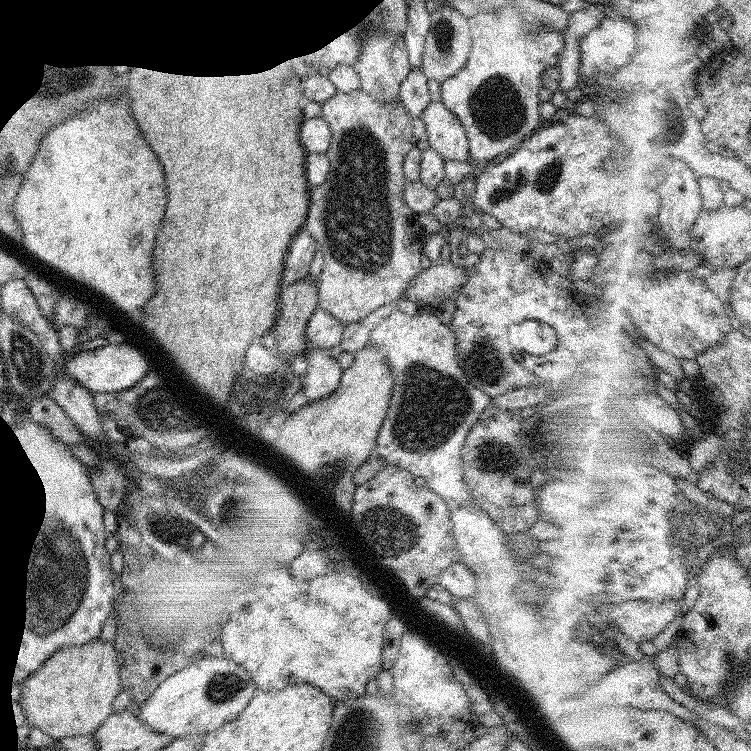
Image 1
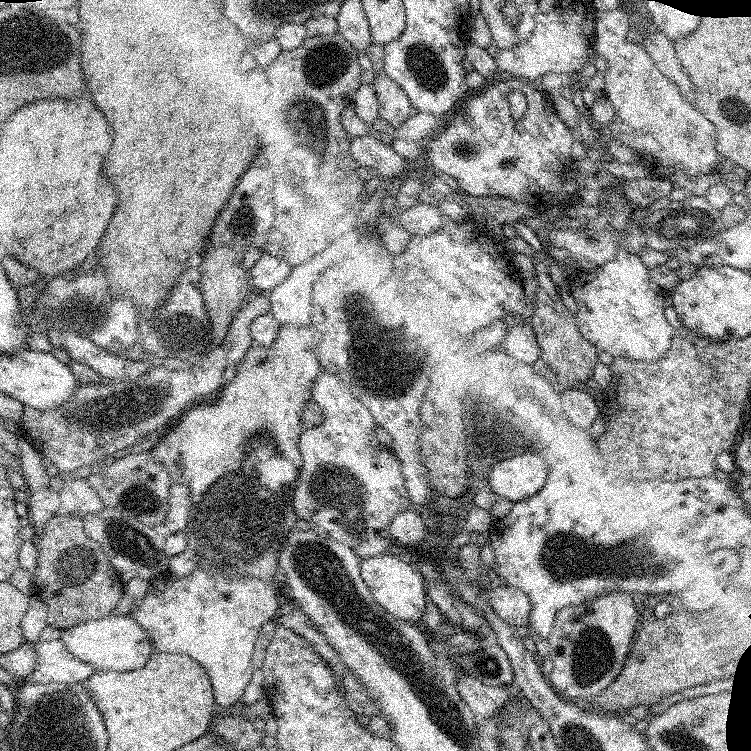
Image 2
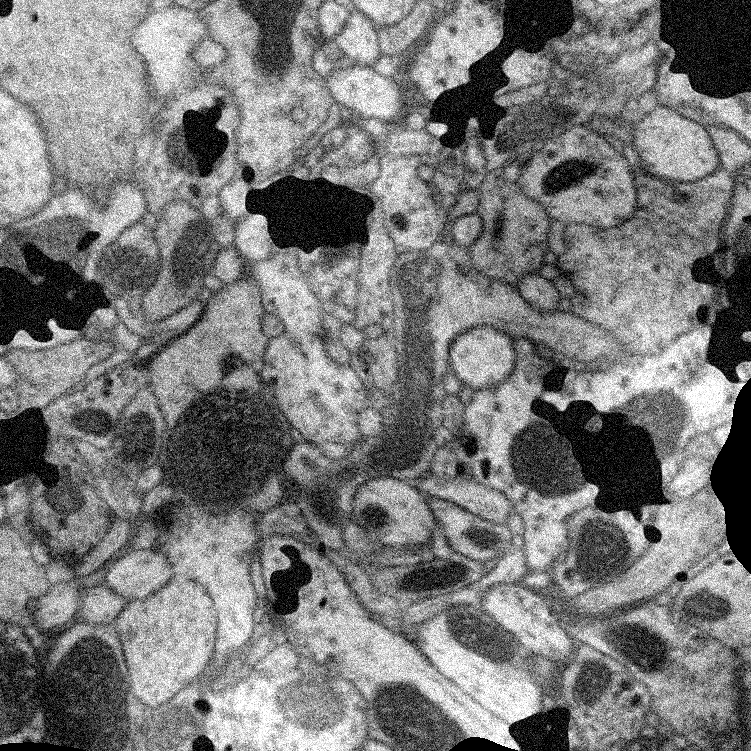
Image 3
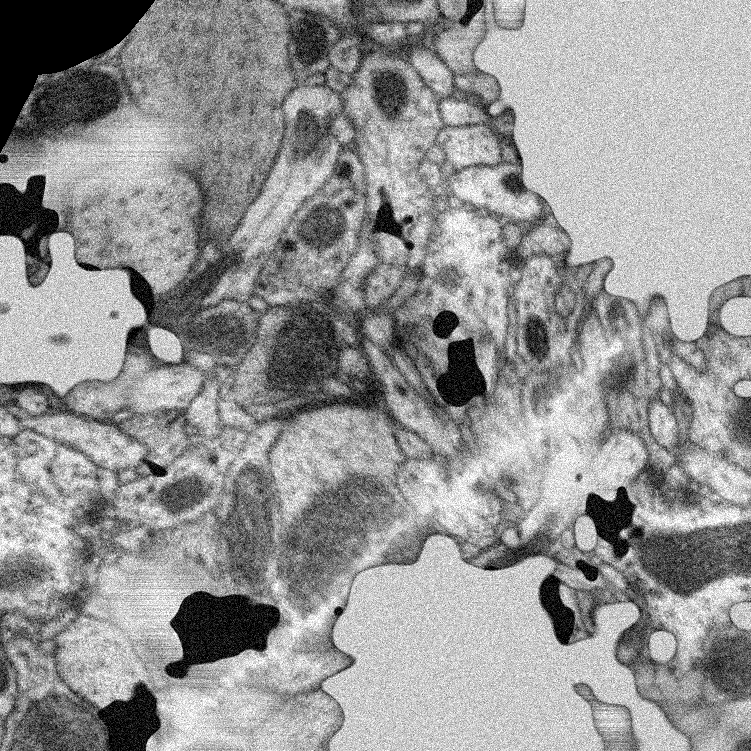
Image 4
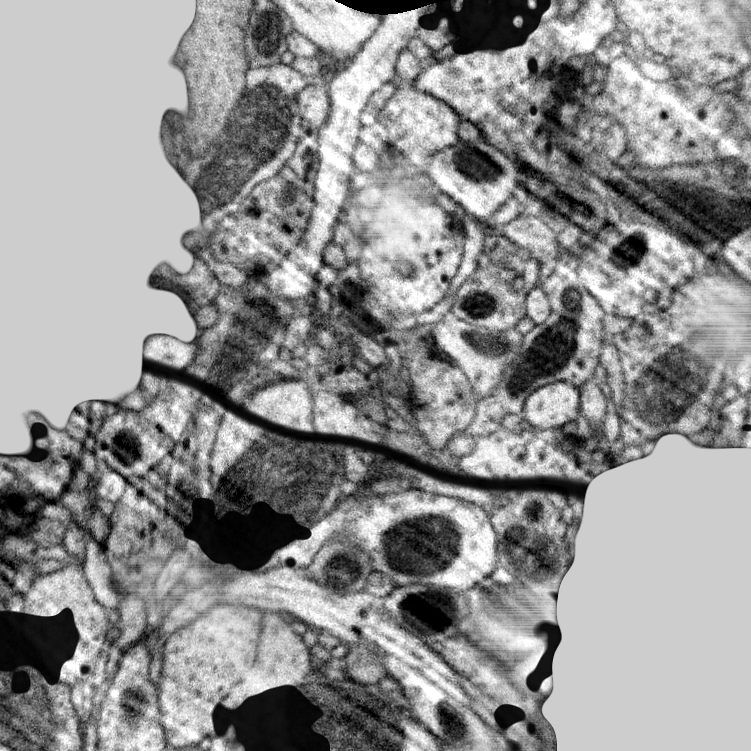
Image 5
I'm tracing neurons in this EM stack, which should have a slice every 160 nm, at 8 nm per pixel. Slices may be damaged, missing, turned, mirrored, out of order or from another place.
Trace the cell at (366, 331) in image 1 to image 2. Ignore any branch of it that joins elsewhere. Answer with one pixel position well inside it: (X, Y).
(98, 422)

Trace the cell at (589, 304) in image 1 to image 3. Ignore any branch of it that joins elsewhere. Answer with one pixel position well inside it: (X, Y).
(415, 213)

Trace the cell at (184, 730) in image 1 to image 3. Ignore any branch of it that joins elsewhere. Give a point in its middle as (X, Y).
(134, 574)

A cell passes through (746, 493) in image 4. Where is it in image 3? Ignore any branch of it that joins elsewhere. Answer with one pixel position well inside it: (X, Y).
(435, 291)

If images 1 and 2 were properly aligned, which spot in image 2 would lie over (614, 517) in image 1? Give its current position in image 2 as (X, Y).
(533, 508)

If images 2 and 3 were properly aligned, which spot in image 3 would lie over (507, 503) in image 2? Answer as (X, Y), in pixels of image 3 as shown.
(469, 400)

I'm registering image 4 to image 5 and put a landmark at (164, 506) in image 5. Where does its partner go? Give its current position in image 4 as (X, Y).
(214, 571)

